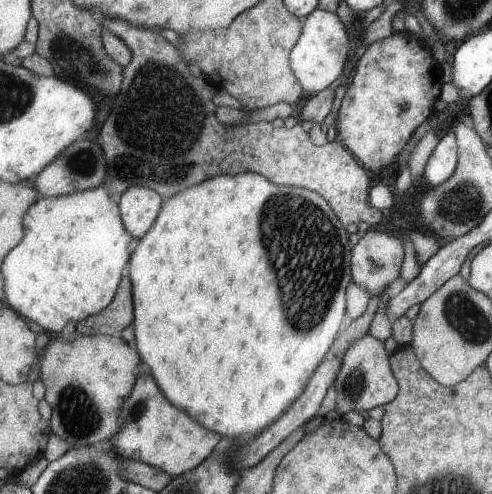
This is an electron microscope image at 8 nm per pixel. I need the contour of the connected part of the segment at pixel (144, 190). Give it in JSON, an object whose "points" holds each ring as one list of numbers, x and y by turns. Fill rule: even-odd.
{"points":[[133,186,120,195,122,218,129,232,142,238,160,216,162,196,148,187]]}

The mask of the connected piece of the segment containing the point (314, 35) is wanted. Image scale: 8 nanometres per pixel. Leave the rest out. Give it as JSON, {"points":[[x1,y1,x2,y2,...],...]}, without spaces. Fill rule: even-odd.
{"points":[[318,7,306,17,301,38,294,45,290,62,294,74,301,81,305,94,316,95,326,87,330,87,344,70,346,56,348,56,348,34,344,24,336,13,322,10]]}

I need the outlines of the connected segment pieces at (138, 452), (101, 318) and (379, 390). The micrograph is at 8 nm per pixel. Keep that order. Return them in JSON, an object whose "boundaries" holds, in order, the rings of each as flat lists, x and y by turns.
{"boundaries":[[[148,374,137,375,133,392,122,405,122,432,110,440,126,460,146,463,162,469,170,476,184,474,204,462,223,438,208,430,185,410,174,406,161,387]],[[125,268,125,277,122,278,121,289,114,302,94,318,88,317,76,325,77,334,96,336,114,335,120,337,126,326,133,324,133,282,129,277,129,268]],[[369,334,364,335,348,348,333,380,338,393,335,409,340,416,350,410,367,415,374,407,384,406,397,397,400,392,400,383,390,370,390,361,384,350,384,344]]]}

